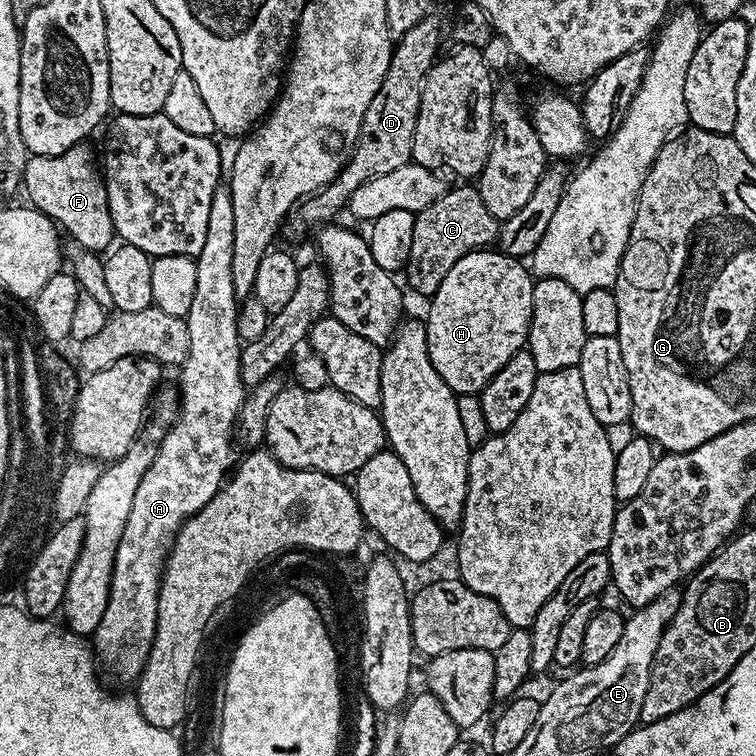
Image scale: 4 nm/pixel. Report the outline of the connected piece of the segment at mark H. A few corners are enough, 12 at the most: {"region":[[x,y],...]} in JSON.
{"region":[[471,252],[426,315],[434,370],[479,394],[525,347],[534,276]]}

